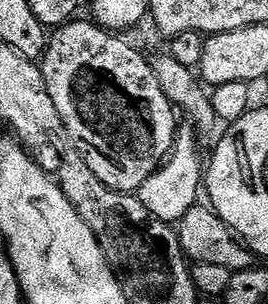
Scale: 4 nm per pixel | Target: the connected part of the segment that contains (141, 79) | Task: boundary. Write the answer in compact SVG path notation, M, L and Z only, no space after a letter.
M76 18L71 23L54 29L53 35L48 39L47 51L41 57L45 86L49 90L49 98L53 98L53 106L57 106L57 114L61 114L61 122L65 122L65 130L69 134L71 145L79 151L81 158L89 166L89 170L93 170L93 174L97 174L97 178L101 178L101 182L105 182L105 186L109 186L118 192L135 194L138 193L139 187L161 167L168 154L171 153L171 147L177 135L177 119L175 120L177 108L176 105L171 103L170 98L165 94L165 90L161 90L161 82L157 82L157 74L150 59L147 61L133 45L126 44L119 37L122 35L101 28L90 19L87 19L88 21L83 19Z

